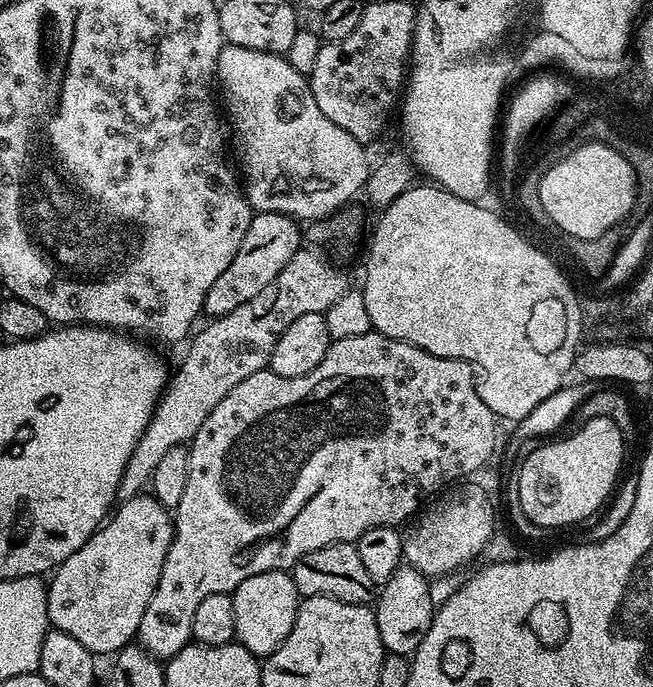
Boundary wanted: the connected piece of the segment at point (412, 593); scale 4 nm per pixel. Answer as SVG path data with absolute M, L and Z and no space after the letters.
M402 566L390 574L390 578L379 589L374 600L374 611L378 622L378 634L384 643L385 653L393 656L411 657L418 650L434 615L430 598L430 580L416 568Z

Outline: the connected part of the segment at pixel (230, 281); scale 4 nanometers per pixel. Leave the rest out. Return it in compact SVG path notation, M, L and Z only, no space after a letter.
M277 212L255 213L246 230L246 238L242 238L242 246L238 246L238 254L234 254L230 266L226 266L226 270L222 270L222 274L218 274L214 286L210 286L204 299L203 311L209 312L207 315L212 318L225 316L230 314L230 310L242 306L242 302L250 302L250 298L254 298L254 294L262 294L262 290L266 290L266 286L270 286L270 282L274 282L274 278L278 278L278 274L282 274L282 266L286 266L286 262L290 262L290 258L294 258L294 254L301 248L302 228L301 232L300 228L301 225L292 216Z

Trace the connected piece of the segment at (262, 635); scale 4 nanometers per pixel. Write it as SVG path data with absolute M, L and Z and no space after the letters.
M284 570L263 572L246 578L246 582L242 582L242 586L231 593L231 598L234 602L236 640L258 658L267 658L274 650L278 650L278 646L282 646L294 626L296 607L302 599L291 575Z

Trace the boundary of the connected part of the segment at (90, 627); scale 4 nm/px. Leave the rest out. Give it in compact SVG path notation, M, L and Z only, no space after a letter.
M141 494L123 501L101 524L100 529L51 573L52 584L50 580L47 585L49 625L57 632L70 634L70 638L82 642L82 646L93 654L115 654L133 643L137 639L136 631L142 622L142 614L146 614L146 602L154 598L173 531L173 513L162 507L155 496Z

